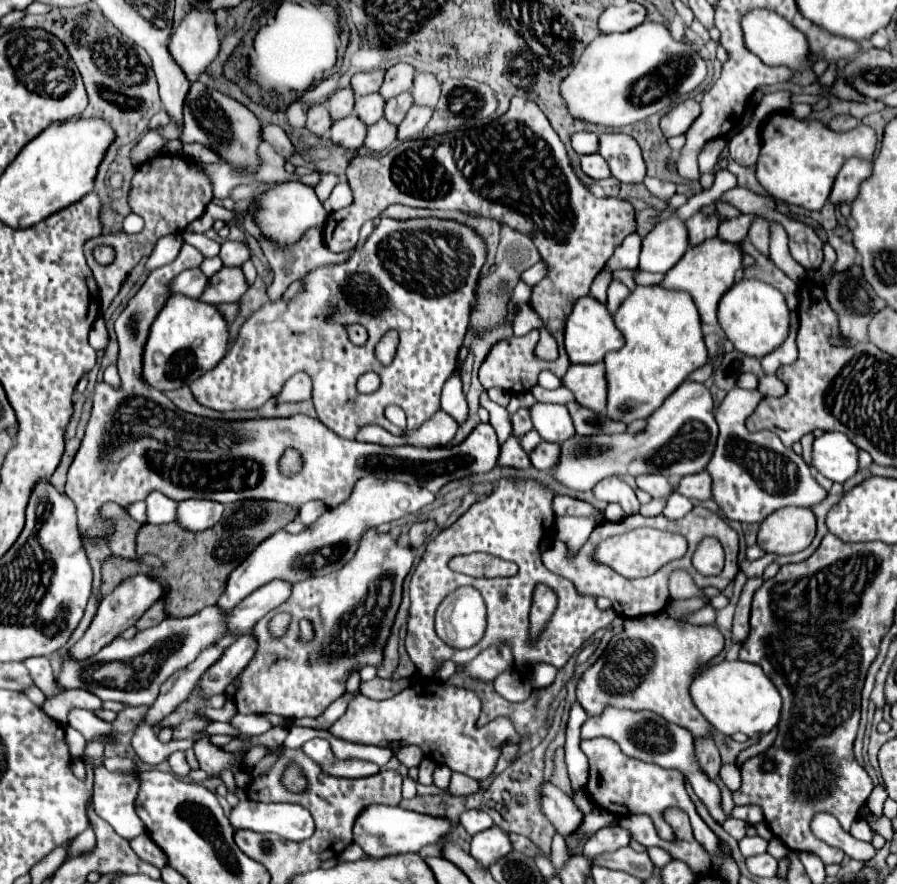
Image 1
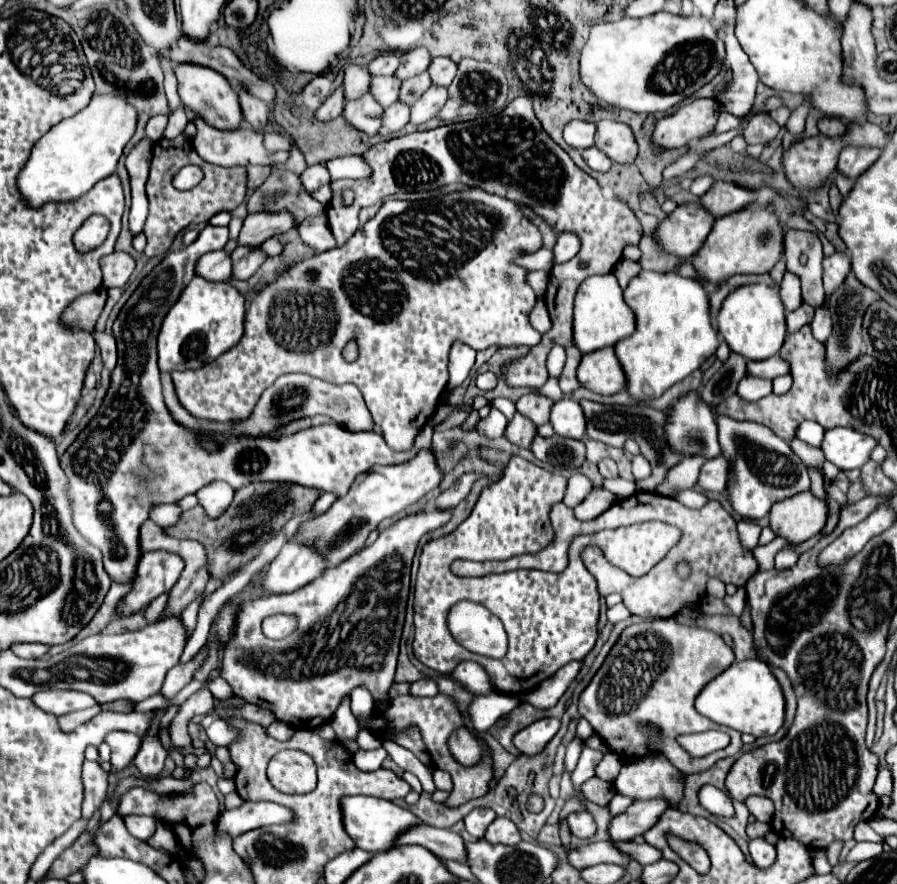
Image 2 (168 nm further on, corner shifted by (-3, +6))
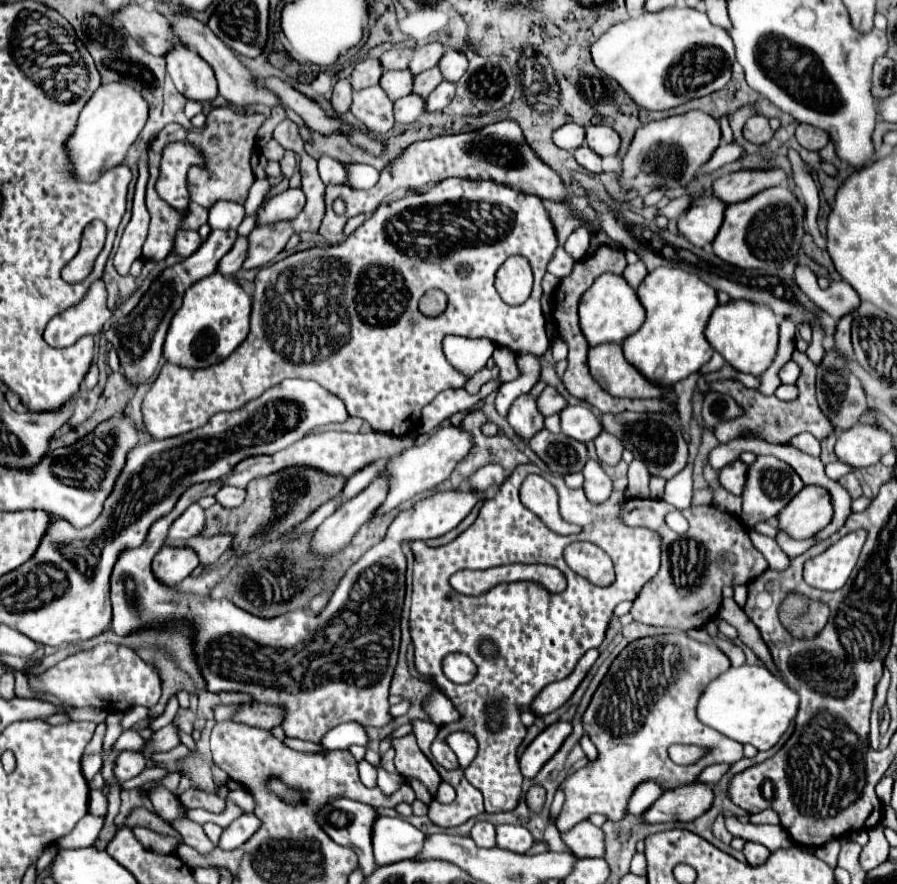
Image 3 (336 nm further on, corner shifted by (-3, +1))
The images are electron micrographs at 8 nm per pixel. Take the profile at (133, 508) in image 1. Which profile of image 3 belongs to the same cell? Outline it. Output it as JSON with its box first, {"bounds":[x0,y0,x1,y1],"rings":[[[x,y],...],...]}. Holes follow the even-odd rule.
{"bounds":[169,503,203,539],"rings":[[[193,503],[191,507],[187,507],[183,511],[181,517],[177,517],[173,521],[173,525],[169,527],[169,539],[189,539],[189,537],[195,537],[201,529],[203,529],[203,509]]]}

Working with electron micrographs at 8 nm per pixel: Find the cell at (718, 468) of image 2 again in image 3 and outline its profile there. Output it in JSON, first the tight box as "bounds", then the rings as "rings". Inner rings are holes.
{"bounds":[719,461,747,495],"rings":[[[733,461],[731,465],[723,467],[719,471],[719,483],[733,495],[741,495],[743,491],[743,483],[745,483],[745,473],[747,473],[747,465],[743,461]]]}

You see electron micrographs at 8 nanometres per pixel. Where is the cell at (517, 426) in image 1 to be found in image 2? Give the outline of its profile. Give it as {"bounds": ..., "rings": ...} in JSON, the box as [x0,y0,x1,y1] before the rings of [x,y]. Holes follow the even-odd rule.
{"bounds":[517,392,555,426],"rings":[[[531,392],[531,394],[525,394],[517,400],[517,410],[523,412],[523,416],[531,418],[537,426],[545,424],[549,420],[549,412],[551,412],[551,406],[555,402],[543,394],[537,394],[537,392]]]}

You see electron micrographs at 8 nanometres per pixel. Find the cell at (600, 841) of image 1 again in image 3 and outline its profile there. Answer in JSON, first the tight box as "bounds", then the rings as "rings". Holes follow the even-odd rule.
{"bounds":[641,785,713,825],"rings":[[[683,785],[665,791],[643,815],[641,821],[647,825],[669,823],[669,821],[693,821],[705,809],[711,807],[713,791],[709,785]]]}

